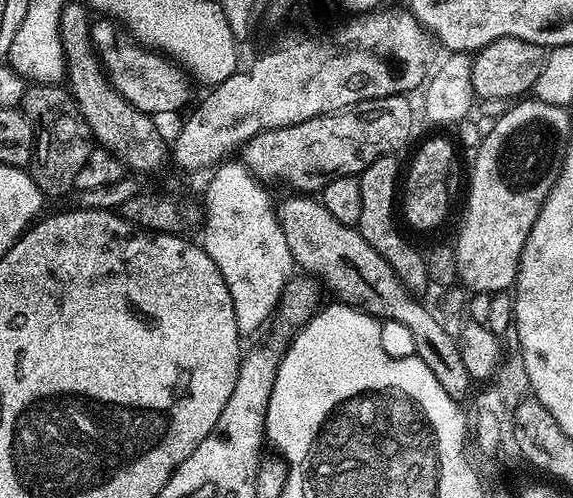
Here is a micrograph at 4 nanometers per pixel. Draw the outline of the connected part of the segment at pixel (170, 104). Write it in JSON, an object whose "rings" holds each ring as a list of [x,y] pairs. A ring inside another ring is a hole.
{"rings":[[[100,16],[92,23],[92,43],[104,64],[109,80],[119,94],[143,114],[172,114],[192,98],[193,79],[183,65],[138,40],[128,28],[119,30],[117,19]]]}

